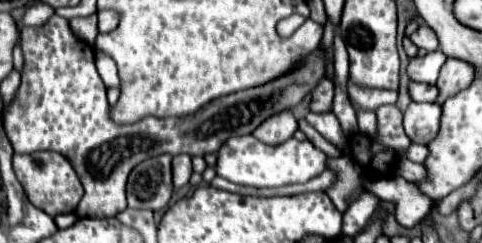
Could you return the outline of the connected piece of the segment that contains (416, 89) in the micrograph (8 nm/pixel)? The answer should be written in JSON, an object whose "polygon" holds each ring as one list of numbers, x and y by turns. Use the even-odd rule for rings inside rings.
{"polygon":[[409,81,409,95,411,95,413,101,429,101,429,103,433,103,435,97,437,97,437,87,427,85,427,83]]}

